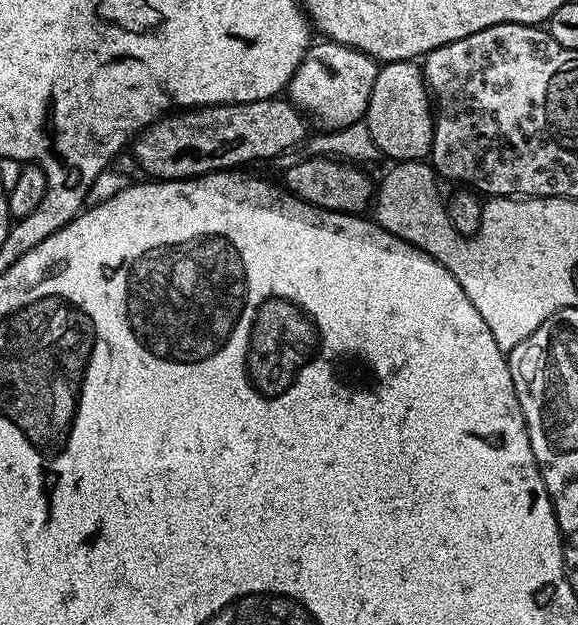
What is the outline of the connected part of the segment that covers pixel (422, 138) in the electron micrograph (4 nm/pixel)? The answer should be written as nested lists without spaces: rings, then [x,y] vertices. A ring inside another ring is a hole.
[[[401,59],[379,66],[364,122],[379,152],[383,156],[387,155],[390,161],[422,161],[429,156],[434,136],[432,96],[426,85],[423,68],[417,62]]]

